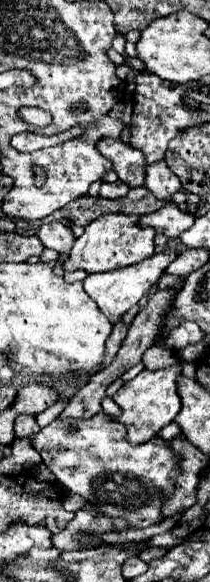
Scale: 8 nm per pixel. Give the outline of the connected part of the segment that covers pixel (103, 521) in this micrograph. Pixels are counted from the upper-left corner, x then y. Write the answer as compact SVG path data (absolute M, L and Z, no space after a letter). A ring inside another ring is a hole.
M75 511L75 519L57 535L51 537L53 547L61 551L81 551L89 547L103 545L101 535L113 531L113 519L89 513L89 511Z

